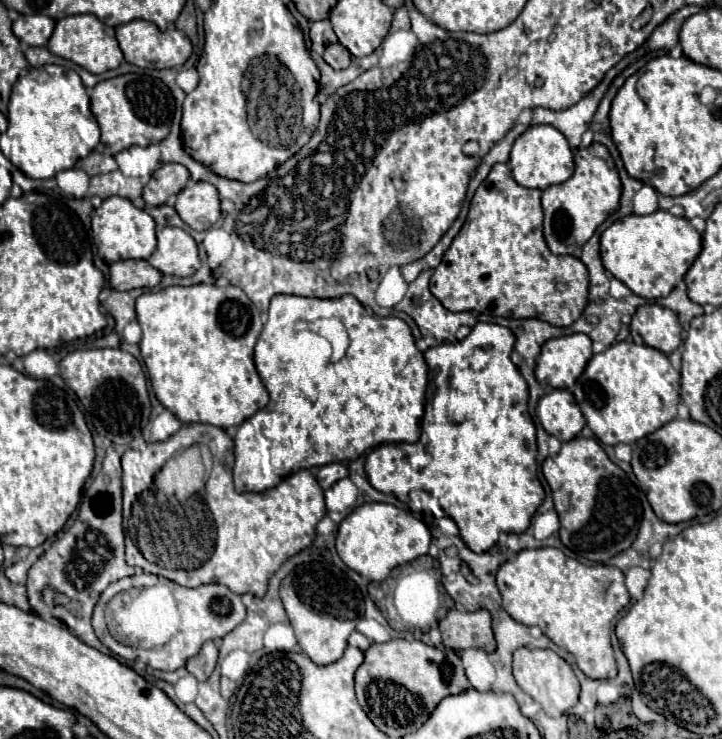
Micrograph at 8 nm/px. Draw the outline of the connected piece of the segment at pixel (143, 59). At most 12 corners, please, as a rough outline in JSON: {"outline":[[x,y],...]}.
{"outline":[[135,19],[117,27],[125,61],[143,69],[181,67],[191,41]]}

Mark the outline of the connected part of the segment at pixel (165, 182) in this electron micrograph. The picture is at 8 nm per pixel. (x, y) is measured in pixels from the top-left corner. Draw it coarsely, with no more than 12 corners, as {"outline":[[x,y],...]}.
{"outline":[[165,163],[143,189],[149,207],[167,203],[189,181],[179,163]]}

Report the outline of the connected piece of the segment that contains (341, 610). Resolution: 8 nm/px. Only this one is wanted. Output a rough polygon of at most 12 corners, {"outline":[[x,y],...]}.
{"outline":[[313,561],[279,595],[303,653],[337,661],[365,613],[355,581]]}

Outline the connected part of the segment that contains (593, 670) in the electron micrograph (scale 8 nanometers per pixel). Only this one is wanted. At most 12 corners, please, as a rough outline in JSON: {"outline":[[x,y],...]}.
{"outline":[[555,547],[497,571],[503,609],[613,679],[623,573]]}

